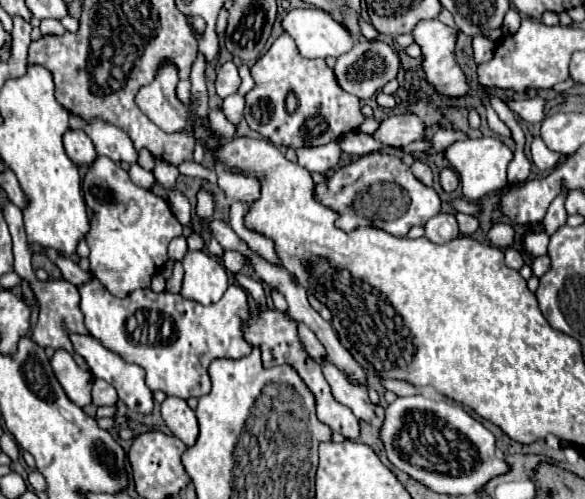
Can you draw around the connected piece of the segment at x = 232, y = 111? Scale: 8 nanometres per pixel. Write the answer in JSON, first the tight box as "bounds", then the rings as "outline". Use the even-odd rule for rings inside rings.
{"bounds":[223,95,245,129],"outline":[[[229,95],[225,101],[223,101],[223,113],[225,117],[235,125],[235,129],[239,127],[239,121],[243,119],[243,105],[245,105],[245,99],[241,95]]]}

